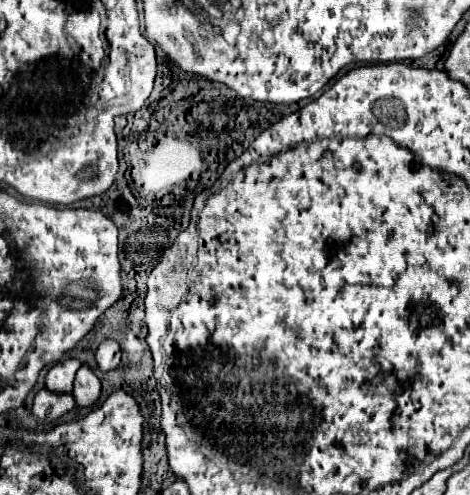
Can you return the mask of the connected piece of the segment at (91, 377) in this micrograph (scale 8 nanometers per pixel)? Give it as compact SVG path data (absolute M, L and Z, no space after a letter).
M83 363L75 375L75 387L73 387L75 403L81 407L93 405L99 399L99 393L101 393L101 381L93 373L93 369Z

